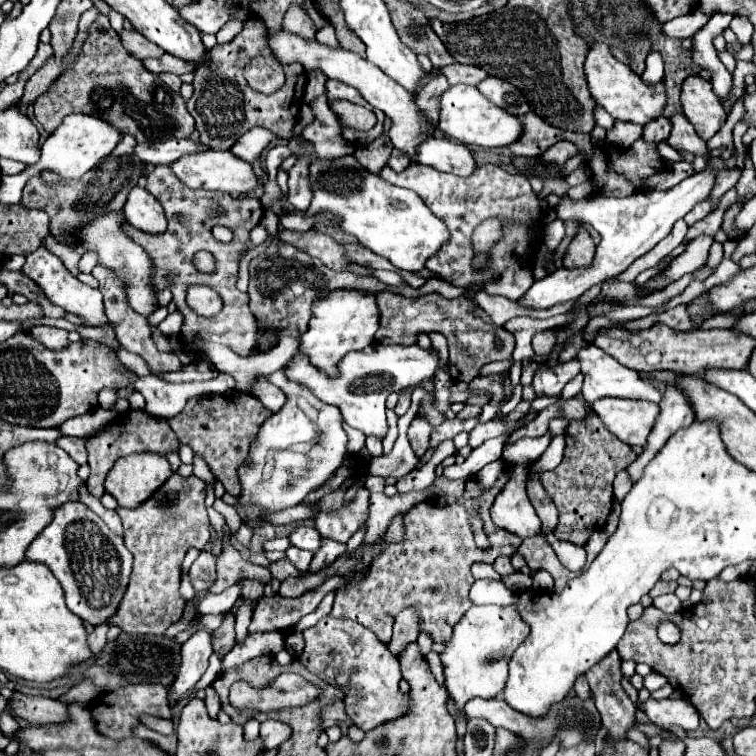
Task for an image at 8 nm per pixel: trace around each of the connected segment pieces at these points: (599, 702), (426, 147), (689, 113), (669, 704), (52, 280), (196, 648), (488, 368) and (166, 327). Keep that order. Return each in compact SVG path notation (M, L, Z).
M612 651L606 655L606 659L594 665L586 673L586 679L590 683L592 695L596 695L596 709L602 715L604 729L608 729L608 735L614 741L624 739L626 731L634 727L636 707L620 685L622 673L618 651Z
M434 137L418 147L418 161L438 171L468 177L474 173L476 163L470 149L454 139Z
M690 75L684 79L680 101L686 119L694 125L696 133L702 135L704 141L708 141L726 123L728 115L720 99L714 95L710 81L698 75Z
M648 699L636 703L640 711L648 715L652 723L658 727L670 729L672 725L680 725L686 731L694 731L698 727L698 711L684 699Z
M40 247L36 249L34 253L30 253L26 257L26 265L22 267L22 271L34 279L40 289L46 293L46 297L54 303L54 305L60 305L66 313L72 313L72 315L80 315L82 317L82 325L88 325L88 327L100 327L104 325L108 319L106 319L106 313L104 313L104 303L102 303L102 293L98 289L92 289L84 283L80 283L66 267L64 263L54 255L50 253L46 247Z
M198 631L192 635L186 643L182 643L182 665L180 673L174 679L172 687L168 689L170 705L174 705L178 699L186 697L190 689L198 683L198 679L204 675L208 667L208 657L212 655L212 641L208 631Z
M513 359L488 363L484 365L484 369L482 369L482 375L508 372L513 363L514 363Z
M180 311L170 313L170 315L168 315L160 325L158 325L158 329L160 329L164 335L180 333L180 327L182 327L182 313L180 313Z

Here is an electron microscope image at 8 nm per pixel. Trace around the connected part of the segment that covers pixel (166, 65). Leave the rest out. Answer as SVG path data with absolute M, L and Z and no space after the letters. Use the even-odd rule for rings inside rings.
M164 53L160 59L144 59L142 65L152 71L154 75L158 73L174 73L174 75L184 75L184 73L192 73L194 67L170 53Z

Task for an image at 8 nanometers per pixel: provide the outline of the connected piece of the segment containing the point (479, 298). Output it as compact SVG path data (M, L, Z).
M478 291L478 293L466 293L466 297L470 299L476 299L476 303L488 313L492 315L492 321L502 327L506 321L510 321L512 317L518 317L518 315L526 315L526 317L536 317L536 319L544 319L544 317L552 317L552 315L558 315L558 313L566 313L570 311L570 307L574 305L574 301L568 301L568 303L560 303L560 305L554 305L550 309L528 309L528 307L522 307L518 305L516 301L510 301L506 297L492 297L488 295L486 291Z

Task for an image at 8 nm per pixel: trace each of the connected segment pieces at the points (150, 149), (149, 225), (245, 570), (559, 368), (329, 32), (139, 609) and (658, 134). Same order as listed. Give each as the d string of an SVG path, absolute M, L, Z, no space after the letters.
M168 139L160 143L138 143L136 145L136 155L144 163L154 163L154 165L168 165L178 161L182 155L192 155L192 153L202 153L210 151L210 145L196 143L192 139Z
M134 187L130 191L128 201L124 205L124 213L132 227L136 227L144 233L150 233L150 235L164 233L168 227L162 205L158 203L158 199L154 195L150 195L142 187Z
M224 535L224 551L218 557L216 581L214 581L214 587L210 587L210 591L212 593L224 591L232 583L236 583L236 579L240 575L252 575L252 579L262 579L262 583L268 583L272 579L270 571L266 567L258 567L258 565L244 561L242 555L232 547L230 535Z
M578 359L558 363L558 365L540 365L534 373L534 391L536 395L558 395L564 385L580 373Z
M326 25L324 29L317 31L316 39L318 42L332 48L340 48L339 42L336 38L335 29L332 25Z
M174 473L142 507L116 509L124 525L124 545L134 555L134 569L128 591L110 623L134 635L162 635L182 617L186 601L178 587L184 555L190 547L204 549L208 543L208 513L204 499L206 487L198 477L192 475L184 479Z
M658 117L654 121L650 121L648 125L644 125L644 141L666 141L668 135L672 131L672 123L668 117Z

